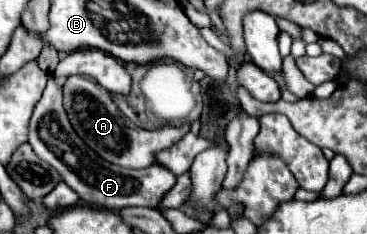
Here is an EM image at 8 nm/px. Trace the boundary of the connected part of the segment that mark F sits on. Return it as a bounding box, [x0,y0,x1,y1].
[29,77,175,211]

